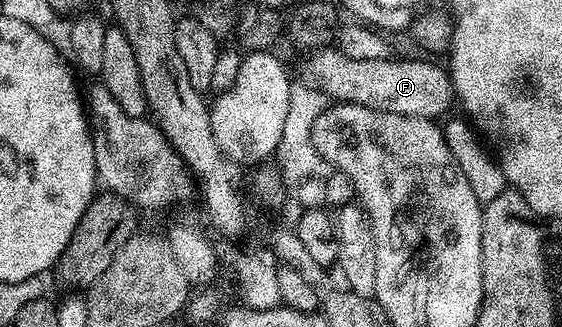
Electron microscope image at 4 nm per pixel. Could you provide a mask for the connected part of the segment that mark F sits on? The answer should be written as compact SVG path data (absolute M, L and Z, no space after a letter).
M337 48L317 50L308 53L306 58L302 77L307 85L339 102L352 102L374 110L388 110L401 116L432 120L442 119L442 114L457 102L450 73L435 62L398 56L381 60L353 60Z

